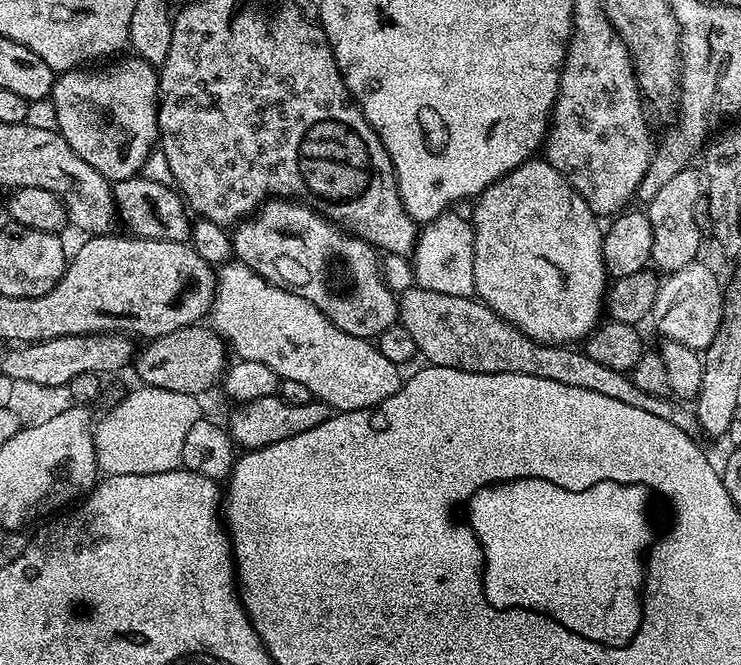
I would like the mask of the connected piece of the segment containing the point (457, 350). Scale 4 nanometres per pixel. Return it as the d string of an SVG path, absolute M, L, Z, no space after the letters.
M409 286L398 296L398 323L406 326L406 331L414 338L417 353L421 357L425 356L428 364L466 370L474 374L534 374L534 378L550 378L550 382L562 382L562 386L578 386L578 390L590 390L594 394L604 395L605 398L615 398L625 406L646 410L646 414L666 418L666 422L678 426L678 430L682 430L687 436L695 437L700 432L700 424L696 421L696 413L691 407L666 396L655 396L638 390L638 386L634 386L631 375L610 370L610 366L602 366L594 362L594 358L587 356L579 347L549 346L528 339L513 324L494 314L494 310L487 308L479 299L470 296L454 298L454 294L434 294L434 290Z

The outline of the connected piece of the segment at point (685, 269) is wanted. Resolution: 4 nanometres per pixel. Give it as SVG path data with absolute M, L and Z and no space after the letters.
M693 262L682 266L682 270L669 272L661 279L658 298L654 302L650 317L651 323L656 323L656 328L664 340L681 343L699 354L710 346L710 342L714 342L724 313L722 280L720 284L719 278L706 265L700 263Z

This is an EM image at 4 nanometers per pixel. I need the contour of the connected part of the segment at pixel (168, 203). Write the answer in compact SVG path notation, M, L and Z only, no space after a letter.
M137 174L117 180L112 184L112 197L116 203L119 223L125 224L127 231L141 240L169 240L185 242L191 237L193 221L179 191L173 185L162 185Z

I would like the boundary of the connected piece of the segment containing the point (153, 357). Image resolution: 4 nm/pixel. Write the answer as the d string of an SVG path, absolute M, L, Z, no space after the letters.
M203 323L191 324L165 336L149 339L144 349L134 356L134 369L140 375L139 383L158 390L174 390L174 394L190 394L200 398L203 392L219 385L229 367L229 349L219 334Z

